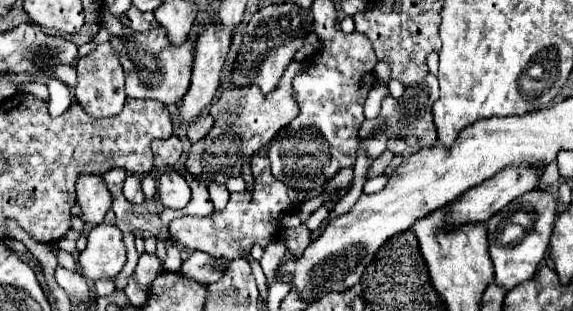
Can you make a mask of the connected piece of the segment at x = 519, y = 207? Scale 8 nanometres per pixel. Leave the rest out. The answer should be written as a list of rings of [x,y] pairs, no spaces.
[[[531,190],[513,200],[511,204],[507,204],[501,212],[497,212],[489,220],[487,224],[489,256],[495,266],[493,284],[511,290],[517,284],[527,282],[535,276],[535,270],[549,248],[555,214],[557,214],[557,200],[545,190]]]

